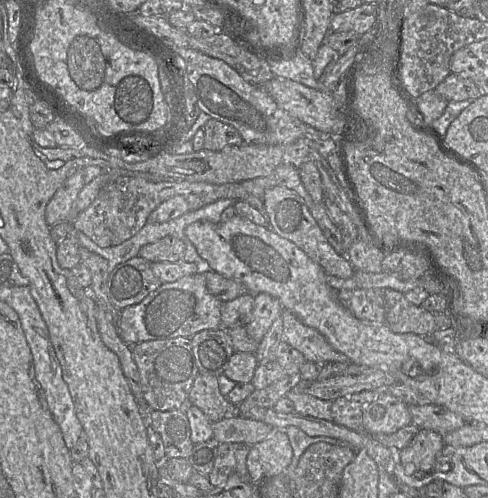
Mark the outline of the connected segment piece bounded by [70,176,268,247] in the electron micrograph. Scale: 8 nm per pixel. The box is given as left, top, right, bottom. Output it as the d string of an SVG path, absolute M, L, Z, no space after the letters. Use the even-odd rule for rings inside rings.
M118 176L104 185L90 206L70 222L74 231L84 233L98 246L117 246L134 236L148 222L150 213L162 202L176 195L186 198L189 202L190 211L200 209L219 199L229 198L236 201L245 201L258 209L263 216L268 216L263 200L249 194L242 187L241 182L226 184L187 180L153 182L140 176Z

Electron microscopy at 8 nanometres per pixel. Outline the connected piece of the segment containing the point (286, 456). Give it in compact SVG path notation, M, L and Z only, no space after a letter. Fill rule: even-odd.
M274 429L267 439L250 446L246 466L252 482L274 476L286 476L293 450L282 430Z

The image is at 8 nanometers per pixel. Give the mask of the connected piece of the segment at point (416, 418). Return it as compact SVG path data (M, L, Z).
M409 405L409 410L412 424L419 429L438 432L442 436L466 424L461 416L441 405Z

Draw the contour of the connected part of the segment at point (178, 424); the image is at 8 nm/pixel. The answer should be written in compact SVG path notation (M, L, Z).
M151 410L148 412L148 424L161 436L166 459L188 459L194 444L190 438L189 421L185 414L179 410Z

